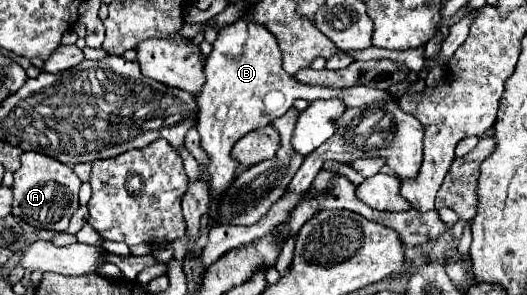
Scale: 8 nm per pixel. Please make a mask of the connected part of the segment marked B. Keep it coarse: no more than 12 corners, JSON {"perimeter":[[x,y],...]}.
{"perimeter":[[246,18],[218,32],[196,96],[214,220],[234,144],[296,98],[390,102],[380,88],[306,86]]}

